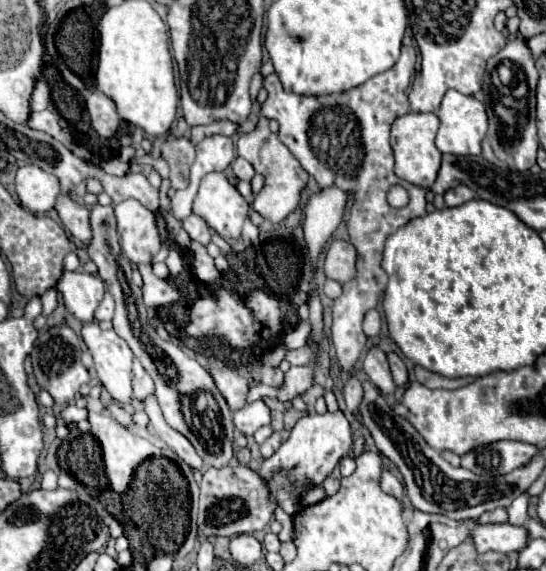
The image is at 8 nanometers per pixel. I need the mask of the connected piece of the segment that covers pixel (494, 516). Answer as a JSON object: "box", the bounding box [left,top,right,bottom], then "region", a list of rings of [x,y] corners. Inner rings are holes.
{"box":[477,507,507,523],"region":[[[497,507],[493,511],[487,511],[477,519],[477,523],[507,523],[507,509]]]}

